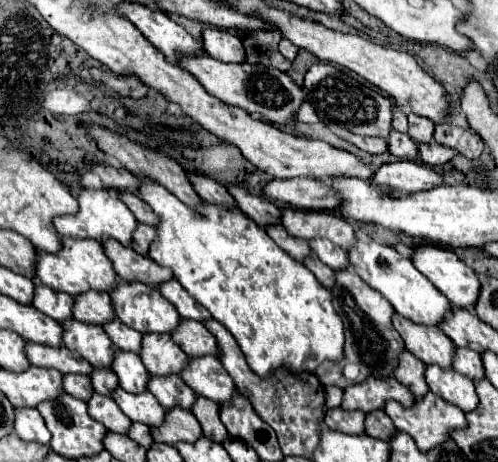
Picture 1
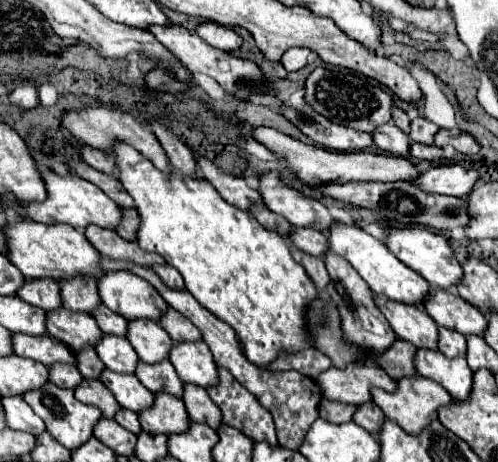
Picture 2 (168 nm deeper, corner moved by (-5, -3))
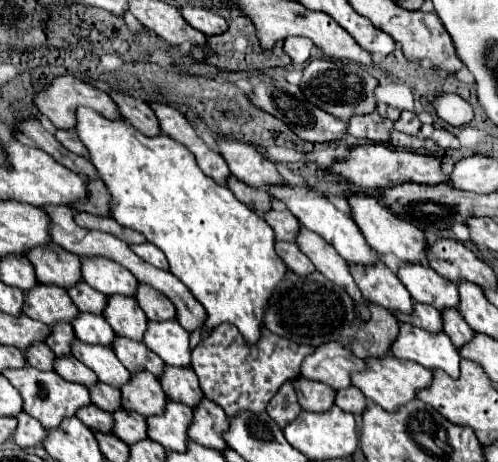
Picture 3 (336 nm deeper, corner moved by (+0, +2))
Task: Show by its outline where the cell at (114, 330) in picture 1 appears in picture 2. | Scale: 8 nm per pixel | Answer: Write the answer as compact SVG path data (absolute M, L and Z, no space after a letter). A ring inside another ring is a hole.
M97 305L97 307L91 311L91 317L97 321L97 325L99 325L99 329L101 329L103 333L111 333L111 335L125 337L125 333L127 333L127 319L121 317L119 313L111 311L109 307Z

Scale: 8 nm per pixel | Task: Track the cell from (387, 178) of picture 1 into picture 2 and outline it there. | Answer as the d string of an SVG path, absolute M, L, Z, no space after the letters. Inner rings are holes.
M443 165L423 171L421 177L413 181L413 185L419 185L419 189L427 189L429 193L467 197L479 179L481 175L475 169L465 169L461 165Z

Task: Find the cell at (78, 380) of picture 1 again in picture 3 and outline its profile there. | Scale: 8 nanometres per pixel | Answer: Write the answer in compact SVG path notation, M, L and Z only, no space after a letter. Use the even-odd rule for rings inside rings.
M32 344L26 350L26 360L30 366L38 368L38 370L54 370L54 352L50 352L50 348L46 344Z

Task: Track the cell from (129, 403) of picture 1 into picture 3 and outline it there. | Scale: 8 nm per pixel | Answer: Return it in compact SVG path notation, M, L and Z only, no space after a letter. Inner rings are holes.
M76 340L72 348L74 348L74 356L82 364L86 364L90 370L94 370L100 382L114 386L114 388L122 388L124 384L130 382L130 372L114 356L114 350L106 346L82 344L80 340Z

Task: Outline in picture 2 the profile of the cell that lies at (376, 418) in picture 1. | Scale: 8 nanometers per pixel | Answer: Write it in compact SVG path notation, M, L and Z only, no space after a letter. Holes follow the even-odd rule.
M369 401L369 403L363 403L363 405L357 407L357 411L353 415L353 421L357 425L361 425L363 429L367 429L371 435L377 435L377 431L381 429L381 425L385 421L385 415L375 403Z

